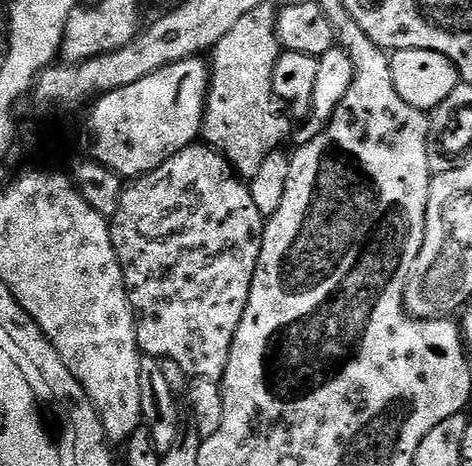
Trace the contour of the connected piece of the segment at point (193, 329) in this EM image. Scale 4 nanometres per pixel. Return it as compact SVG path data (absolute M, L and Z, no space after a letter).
M198 146L185 148L156 170L131 179L122 189L116 214L108 220L134 311L139 352L158 362L176 362L187 377L215 382L221 381L228 366L232 342L248 306L264 227L249 187L237 175L229 175L202 176L201 150Z

